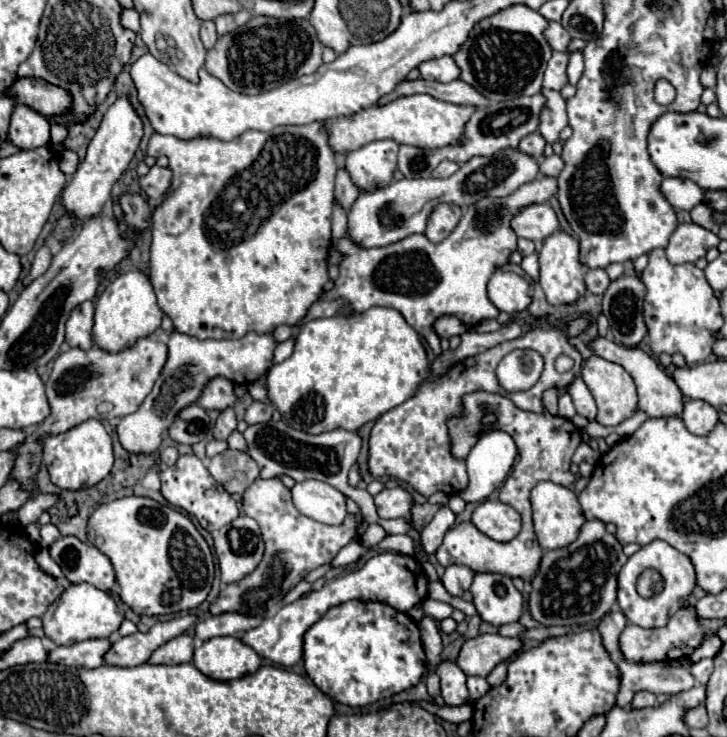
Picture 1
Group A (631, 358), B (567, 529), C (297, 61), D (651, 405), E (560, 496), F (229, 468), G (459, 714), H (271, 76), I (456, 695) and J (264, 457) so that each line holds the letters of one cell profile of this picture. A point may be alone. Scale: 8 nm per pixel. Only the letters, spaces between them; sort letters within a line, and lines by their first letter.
A D
B E
C H
F
G
I
J

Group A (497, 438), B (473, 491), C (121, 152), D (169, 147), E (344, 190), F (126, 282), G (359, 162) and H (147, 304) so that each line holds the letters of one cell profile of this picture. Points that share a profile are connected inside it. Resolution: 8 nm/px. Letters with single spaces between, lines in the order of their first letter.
A B
C
D
E
F H
G

